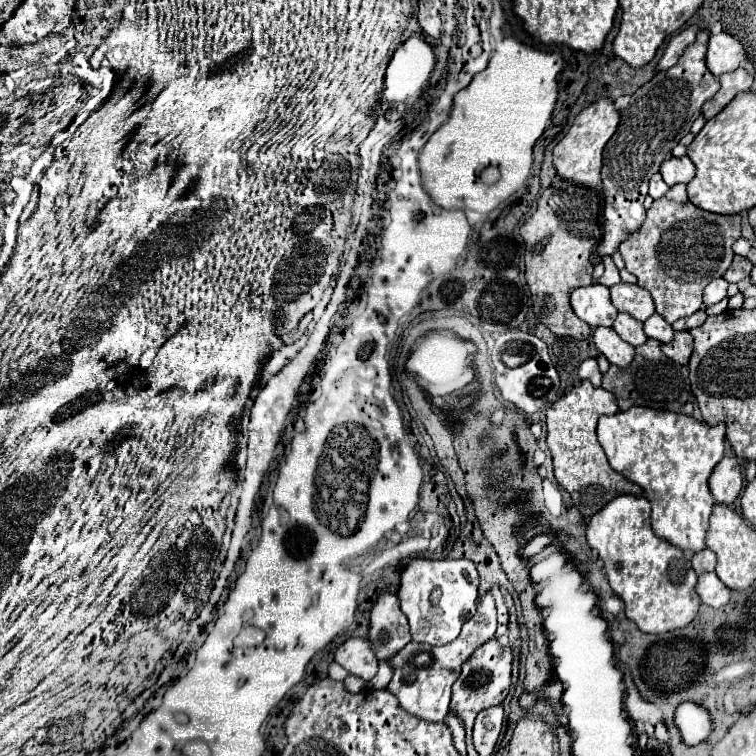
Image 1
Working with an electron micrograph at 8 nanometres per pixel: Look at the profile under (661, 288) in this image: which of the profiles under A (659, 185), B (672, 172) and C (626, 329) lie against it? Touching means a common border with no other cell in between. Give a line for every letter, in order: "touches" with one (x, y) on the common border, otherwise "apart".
A: touches (662, 196)
B: touches (678, 183)
C: apart

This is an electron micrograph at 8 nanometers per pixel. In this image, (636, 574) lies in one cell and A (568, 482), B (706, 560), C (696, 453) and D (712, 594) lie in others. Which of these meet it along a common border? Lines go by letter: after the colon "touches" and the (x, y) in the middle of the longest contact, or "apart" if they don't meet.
A: touches (612, 500)
B: touches (691, 566)
C: touches (656, 533)
D: touches (697, 593)

